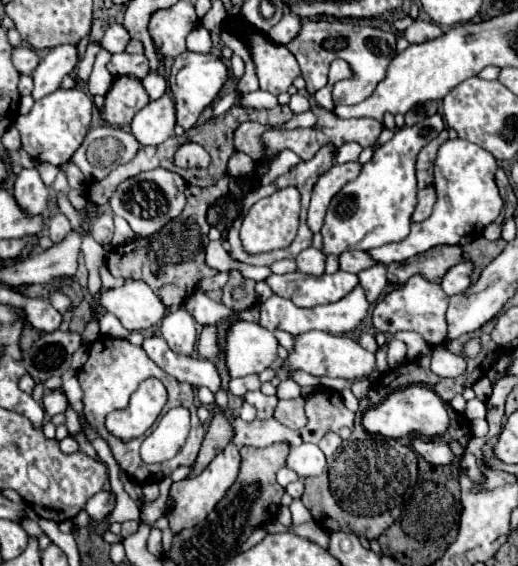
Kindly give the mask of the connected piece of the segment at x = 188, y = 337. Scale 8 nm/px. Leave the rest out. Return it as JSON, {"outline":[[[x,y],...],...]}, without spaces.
{"outline":[[[169,310],[161,322],[161,336],[167,340],[171,350],[191,356],[197,342],[197,324],[187,310]]]}

